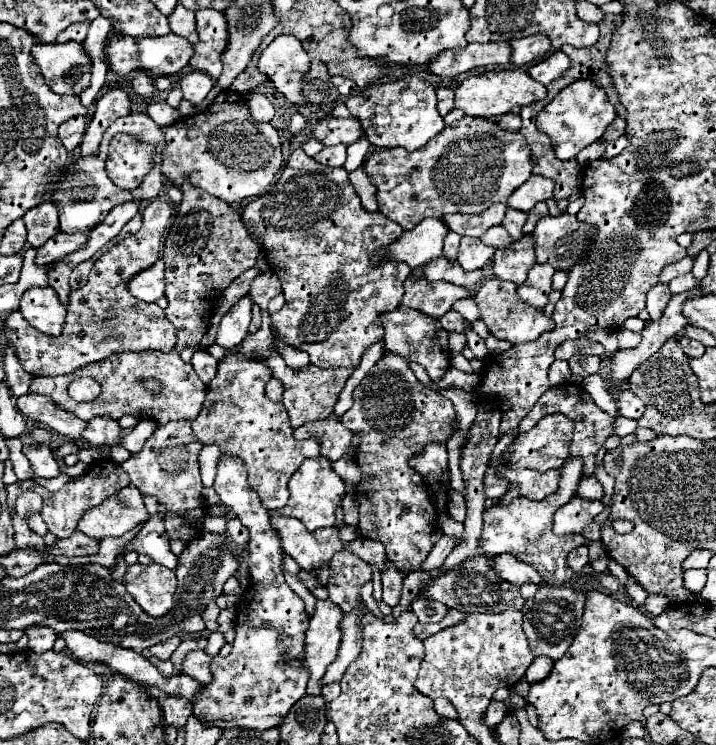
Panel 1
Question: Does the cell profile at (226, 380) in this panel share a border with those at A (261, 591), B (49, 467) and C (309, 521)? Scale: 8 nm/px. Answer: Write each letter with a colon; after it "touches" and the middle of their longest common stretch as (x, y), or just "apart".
A: touches (247, 478)
B: apart
C: touches (289, 480)

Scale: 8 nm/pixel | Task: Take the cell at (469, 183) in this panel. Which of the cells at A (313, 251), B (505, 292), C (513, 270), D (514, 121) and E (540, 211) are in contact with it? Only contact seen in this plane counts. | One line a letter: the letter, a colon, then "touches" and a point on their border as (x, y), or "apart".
A: touches (390, 219)
B: apart
C: apart
D: touches (503, 128)
E: apart

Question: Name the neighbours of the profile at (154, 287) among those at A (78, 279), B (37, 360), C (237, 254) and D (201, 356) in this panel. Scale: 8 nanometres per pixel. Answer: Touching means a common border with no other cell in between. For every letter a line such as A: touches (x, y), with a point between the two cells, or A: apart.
A: apart
B: touches (134, 277)
C: touches (163, 275)
D: apart

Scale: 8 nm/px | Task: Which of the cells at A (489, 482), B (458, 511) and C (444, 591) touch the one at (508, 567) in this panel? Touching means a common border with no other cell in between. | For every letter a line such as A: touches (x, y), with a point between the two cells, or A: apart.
A: apart
B: apart
C: touches (499, 574)

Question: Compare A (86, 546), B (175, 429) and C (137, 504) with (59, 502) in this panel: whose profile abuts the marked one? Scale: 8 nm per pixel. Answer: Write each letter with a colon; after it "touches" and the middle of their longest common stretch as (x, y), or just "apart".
A: touches (67, 537)
B: touches (126, 473)
C: touches (99, 504)

